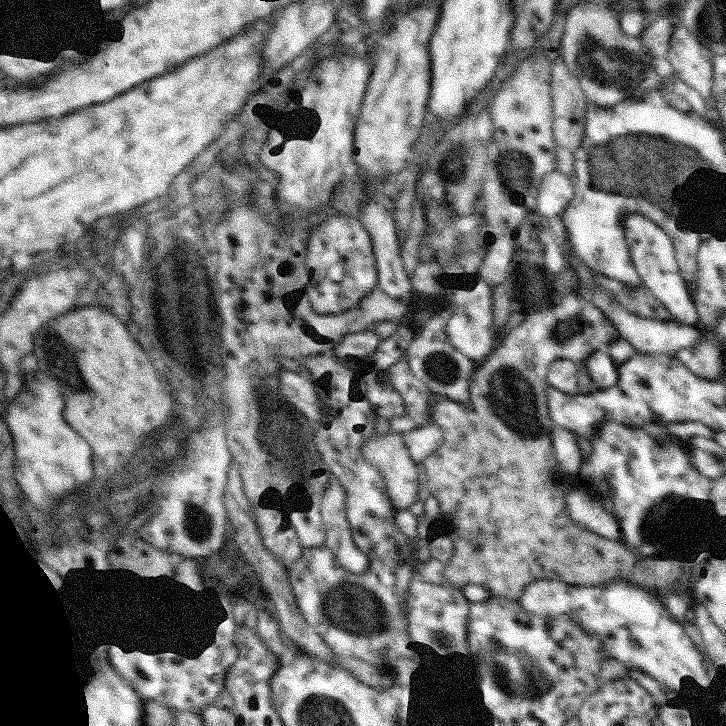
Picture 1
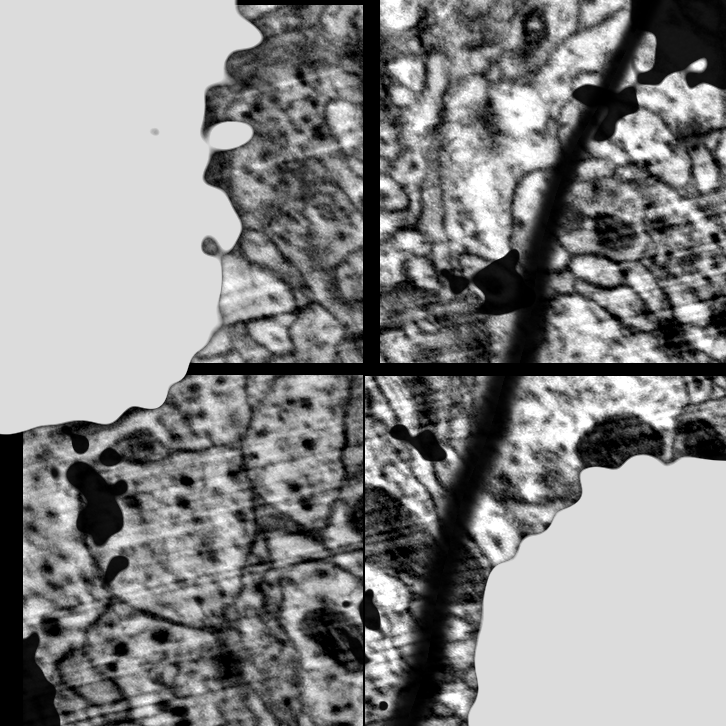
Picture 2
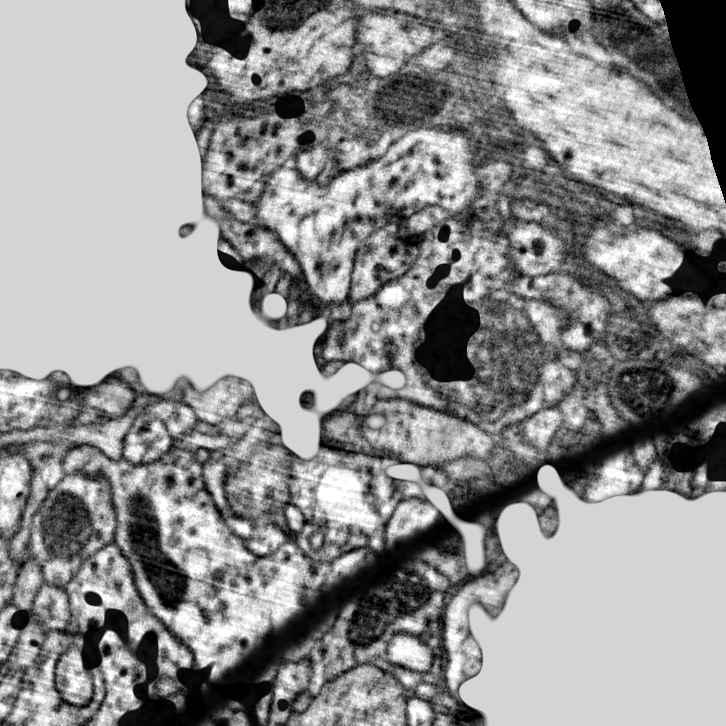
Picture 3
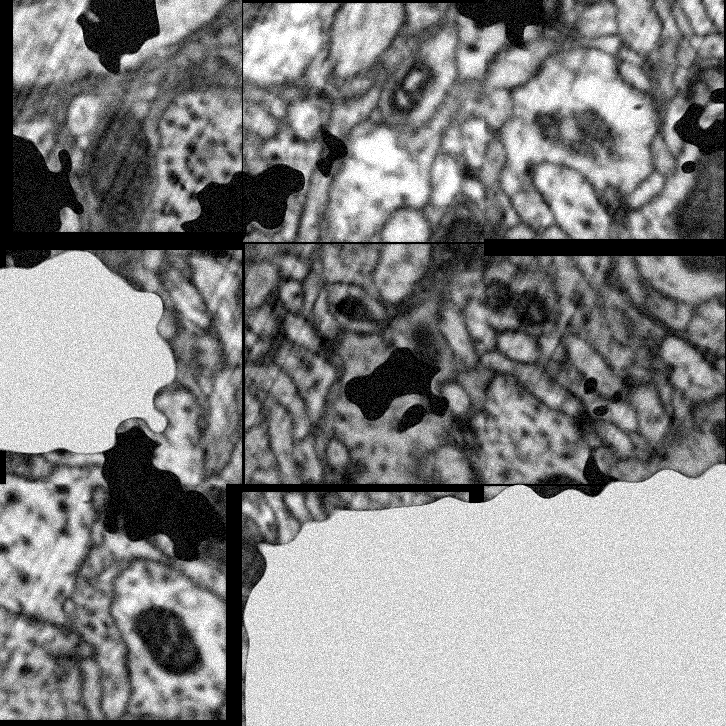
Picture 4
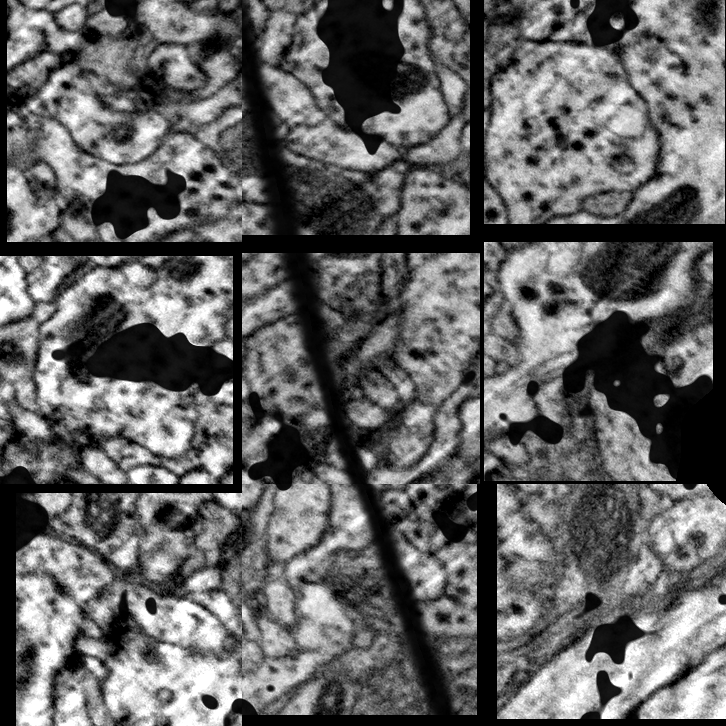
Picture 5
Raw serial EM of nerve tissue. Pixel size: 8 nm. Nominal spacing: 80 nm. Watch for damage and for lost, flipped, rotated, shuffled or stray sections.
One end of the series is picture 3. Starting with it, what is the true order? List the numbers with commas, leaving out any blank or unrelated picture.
3, 5, 2, 4, 1

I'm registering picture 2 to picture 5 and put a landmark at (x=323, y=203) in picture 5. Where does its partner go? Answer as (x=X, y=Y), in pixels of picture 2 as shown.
(x=382, y=527)

